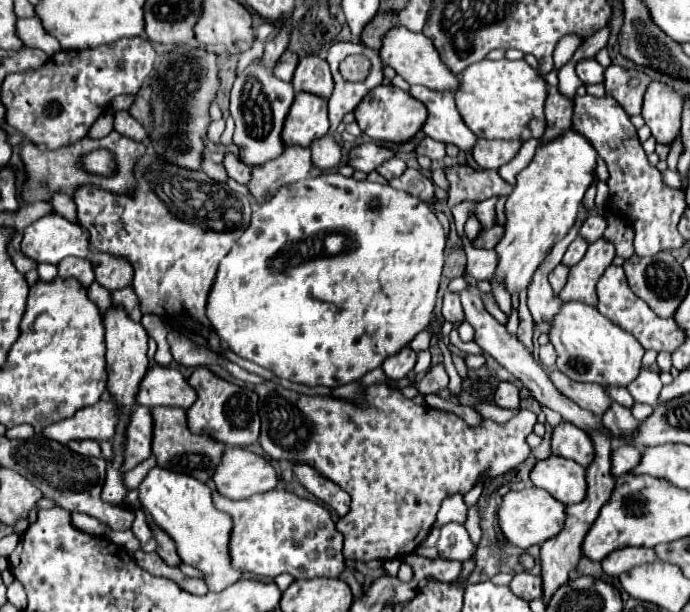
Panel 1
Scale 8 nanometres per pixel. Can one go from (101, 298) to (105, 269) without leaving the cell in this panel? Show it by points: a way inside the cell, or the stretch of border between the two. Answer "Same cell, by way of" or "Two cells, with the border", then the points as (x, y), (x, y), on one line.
Two cells, with the border (95, 282), (98, 282), (103, 288), (106, 288), (107, 292), (111, 292)

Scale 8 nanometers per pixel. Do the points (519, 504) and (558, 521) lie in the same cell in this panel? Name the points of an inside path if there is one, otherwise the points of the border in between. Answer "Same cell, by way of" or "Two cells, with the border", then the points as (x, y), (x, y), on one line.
Same cell, by way of (541, 517)

